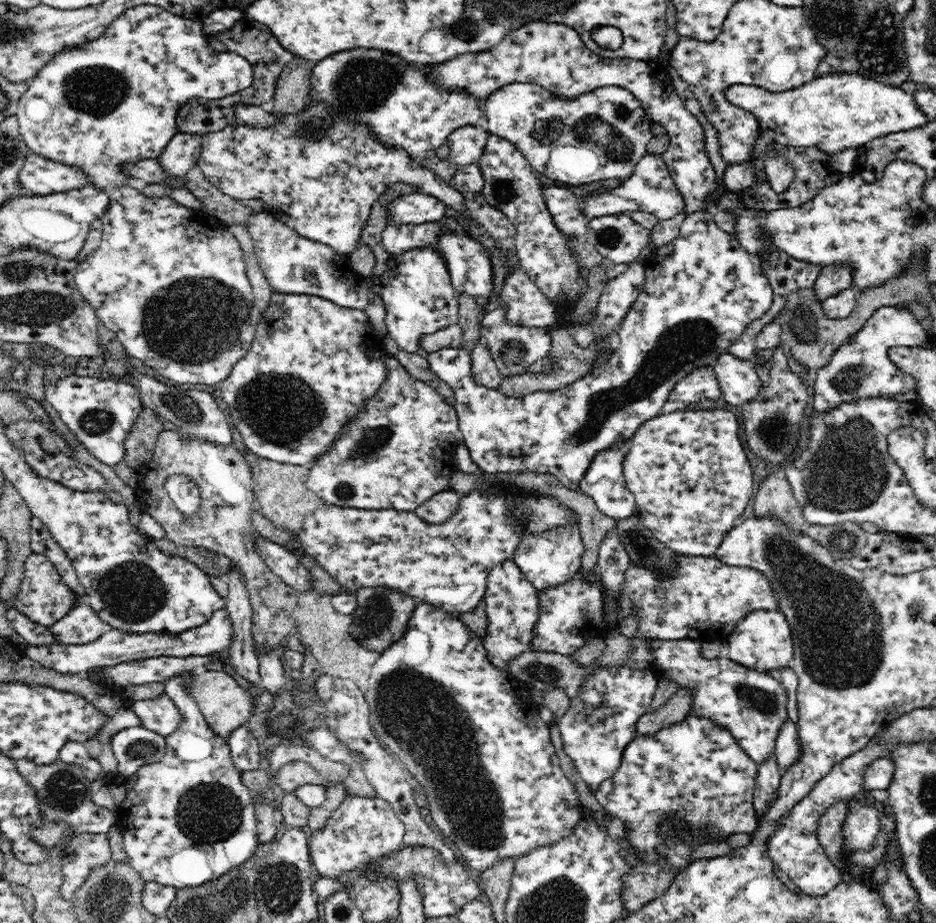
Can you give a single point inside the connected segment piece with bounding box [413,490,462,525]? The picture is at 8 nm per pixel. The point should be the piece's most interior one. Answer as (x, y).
(442, 506)

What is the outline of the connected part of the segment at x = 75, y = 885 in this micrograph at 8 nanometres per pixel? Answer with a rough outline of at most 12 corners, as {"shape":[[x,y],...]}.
{"shape":[[107,833],[76,834],[61,861],[70,900],[111,861]]}

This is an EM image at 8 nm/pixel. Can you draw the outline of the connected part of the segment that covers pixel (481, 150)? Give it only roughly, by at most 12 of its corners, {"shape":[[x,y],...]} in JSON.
{"shape":[[467,124],[447,138],[448,160],[459,167],[485,154],[488,130]]}

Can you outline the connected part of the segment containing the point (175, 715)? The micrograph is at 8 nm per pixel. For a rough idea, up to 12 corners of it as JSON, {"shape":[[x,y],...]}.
{"shape":[[167,693],[128,704],[144,728],[164,737],[182,722]]}

